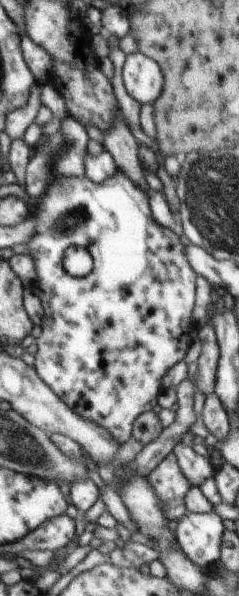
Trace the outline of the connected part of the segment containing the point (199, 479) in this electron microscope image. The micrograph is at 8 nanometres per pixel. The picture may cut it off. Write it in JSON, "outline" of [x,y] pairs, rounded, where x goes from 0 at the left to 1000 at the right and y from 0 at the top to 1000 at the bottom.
{"outline":[[[745,742],[728,748],[720,760],[736,765],[770,799],[795,805],[808,815],[837,817],[862,802],[895,797],[895,789],[874,772],[854,768],[854,765],[824,763],[808,752],[774,747],[770,742]]]}

